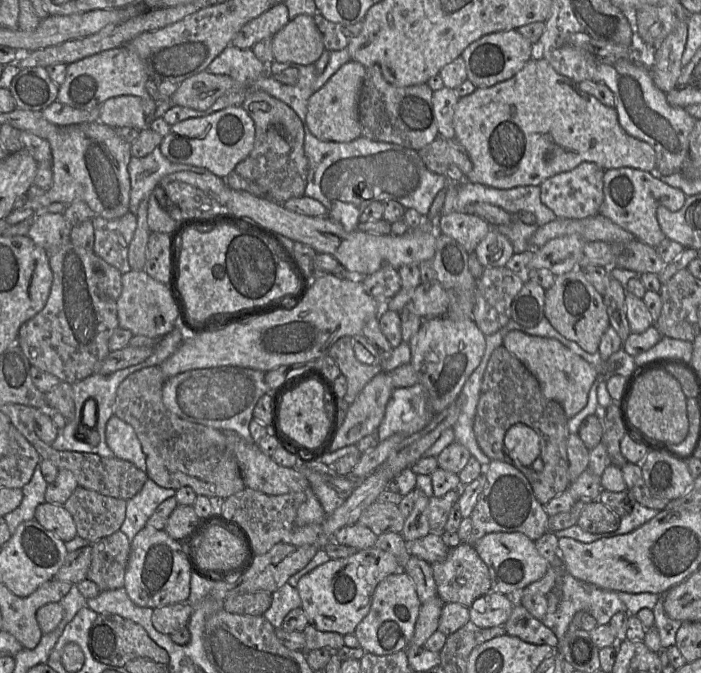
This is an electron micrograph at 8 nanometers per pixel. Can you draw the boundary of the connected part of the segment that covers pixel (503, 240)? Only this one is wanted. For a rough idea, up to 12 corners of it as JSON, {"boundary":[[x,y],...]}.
{"boundary":[[491,227],[475,249],[484,268],[504,267],[510,240]]}

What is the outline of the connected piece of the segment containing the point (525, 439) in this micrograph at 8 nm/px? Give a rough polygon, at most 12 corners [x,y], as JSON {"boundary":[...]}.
{"boundary":[[522,423],[506,431],[509,461],[521,469],[540,456],[539,436]]}

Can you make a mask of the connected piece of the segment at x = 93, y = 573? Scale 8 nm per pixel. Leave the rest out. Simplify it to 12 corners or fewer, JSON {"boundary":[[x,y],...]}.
{"boundary":[[119,530],[89,545],[87,579],[124,587],[131,549]]}

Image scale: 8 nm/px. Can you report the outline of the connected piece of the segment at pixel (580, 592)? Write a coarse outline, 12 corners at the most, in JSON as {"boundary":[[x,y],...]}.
{"boundary":[[560,572],[541,622],[563,640],[579,611],[598,625],[626,611],[653,611],[663,649],[682,621],[664,611],[664,595],[599,588]]}

